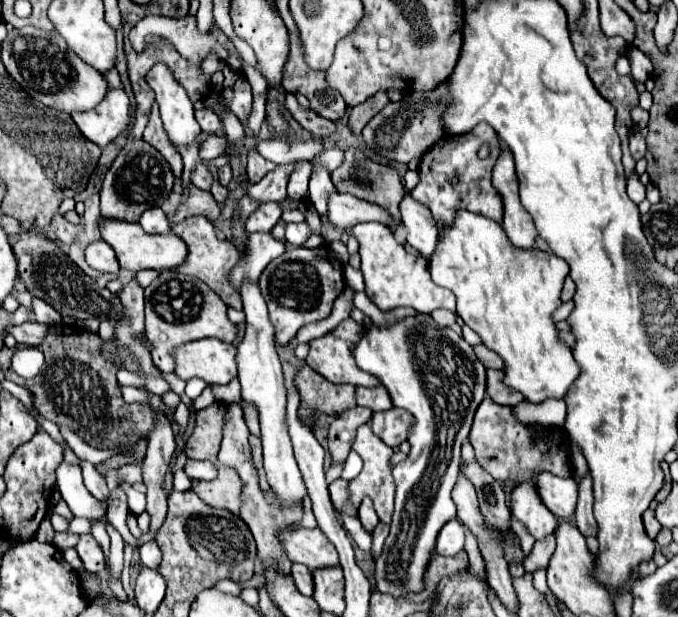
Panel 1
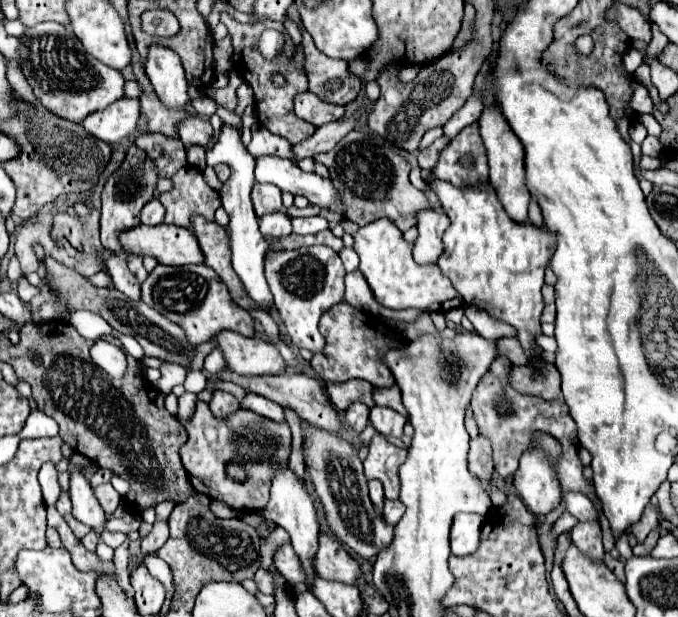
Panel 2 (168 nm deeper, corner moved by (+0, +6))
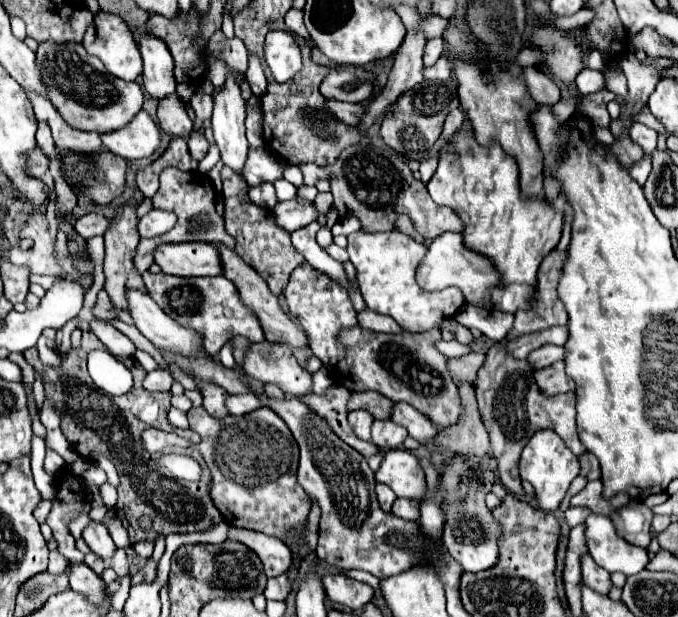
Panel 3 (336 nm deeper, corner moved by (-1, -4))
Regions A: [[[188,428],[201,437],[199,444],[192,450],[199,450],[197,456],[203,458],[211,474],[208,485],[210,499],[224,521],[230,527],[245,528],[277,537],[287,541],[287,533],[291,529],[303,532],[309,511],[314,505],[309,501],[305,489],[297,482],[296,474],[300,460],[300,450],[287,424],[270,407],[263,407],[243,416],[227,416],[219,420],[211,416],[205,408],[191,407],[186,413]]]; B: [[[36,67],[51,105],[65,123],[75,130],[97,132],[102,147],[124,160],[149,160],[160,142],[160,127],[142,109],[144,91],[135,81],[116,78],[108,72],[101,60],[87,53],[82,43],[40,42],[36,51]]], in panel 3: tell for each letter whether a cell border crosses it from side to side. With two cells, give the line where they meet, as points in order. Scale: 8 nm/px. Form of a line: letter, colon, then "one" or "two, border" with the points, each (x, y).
A: one
B: two, border (142, 109), (122, 127), (100, 135)

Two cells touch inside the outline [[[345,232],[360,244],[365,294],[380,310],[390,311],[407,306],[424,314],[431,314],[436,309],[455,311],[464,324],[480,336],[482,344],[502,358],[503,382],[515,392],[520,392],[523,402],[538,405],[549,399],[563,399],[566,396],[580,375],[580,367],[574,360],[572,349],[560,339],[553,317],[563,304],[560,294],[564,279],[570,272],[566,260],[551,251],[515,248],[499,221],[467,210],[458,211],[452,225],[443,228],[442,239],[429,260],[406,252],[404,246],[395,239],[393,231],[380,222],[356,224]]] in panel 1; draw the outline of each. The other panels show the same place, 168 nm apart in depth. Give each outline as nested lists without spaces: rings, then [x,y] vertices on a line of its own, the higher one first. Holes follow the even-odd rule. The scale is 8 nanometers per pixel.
[[[467,210],[458,211],[452,225],[444,227],[441,235],[441,241],[428,260],[432,281],[453,292],[457,316],[480,336],[486,348],[502,358],[504,384],[520,392],[526,403],[538,405],[549,399],[563,399],[580,375],[580,367],[574,360],[572,349],[560,339],[553,317],[563,304],[560,294],[564,279],[570,272],[566,260],[551,251],[515,248],[499,221]]]
[[[365,222],[353,225],[345,232],[360,244],[359,256],[365,294],[380,310],[390,311],[400,306],[407,306],[424,314],[431,314],[436,309],[456,311],[453,292],[432,281],[429,261],[406,252],[390,228],[380,222]]]

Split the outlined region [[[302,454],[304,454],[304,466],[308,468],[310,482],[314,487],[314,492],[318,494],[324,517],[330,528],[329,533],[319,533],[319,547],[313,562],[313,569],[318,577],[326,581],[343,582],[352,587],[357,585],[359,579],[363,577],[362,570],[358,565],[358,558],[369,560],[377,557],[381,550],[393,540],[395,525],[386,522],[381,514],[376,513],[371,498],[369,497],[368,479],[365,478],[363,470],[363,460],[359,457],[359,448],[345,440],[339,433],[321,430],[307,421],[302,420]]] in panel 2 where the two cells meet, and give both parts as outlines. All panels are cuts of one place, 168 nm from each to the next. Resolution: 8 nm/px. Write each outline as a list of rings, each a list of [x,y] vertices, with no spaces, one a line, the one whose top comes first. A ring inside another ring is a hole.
[[[302,420],[301,423],[304,466],[308,468],[310,482],[322,503],[329,533],[356,558],[369,560],[377,557],[392,542],[395,525],[386,522],[374,509],[369,497],[369,481],[364,475],[363,460],[359,457],[359,448],[339,433],[321,430],[307,421]]]
[[[319,533],[319,547],[313,562],[313,569],[319,578],[355,587],[363,577],[358,563],[358,558],[343,547],[332,533]]]

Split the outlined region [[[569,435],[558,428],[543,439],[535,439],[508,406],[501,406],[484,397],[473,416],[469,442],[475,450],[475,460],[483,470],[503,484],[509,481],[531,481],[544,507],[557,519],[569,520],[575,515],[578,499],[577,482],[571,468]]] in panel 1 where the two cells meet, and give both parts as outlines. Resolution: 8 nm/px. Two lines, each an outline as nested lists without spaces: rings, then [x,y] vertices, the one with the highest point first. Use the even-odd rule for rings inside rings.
[[[484,397],[473,416],[469,442],[475,450],[475,460],[483,470],[503,484],[509,481],[529,481],[535,474],[551,472],[552,475],[573,477],[571,468],[569,435],[558,428],[543,439],[535,439],[529,429],[521,424],[508,406],[501,406]]]
[[[551,472],[535,474],[530,479],[544,507],[557,519],[569,520],[575,515],[578,499],[577,482],[573,477],[552,475]]]

